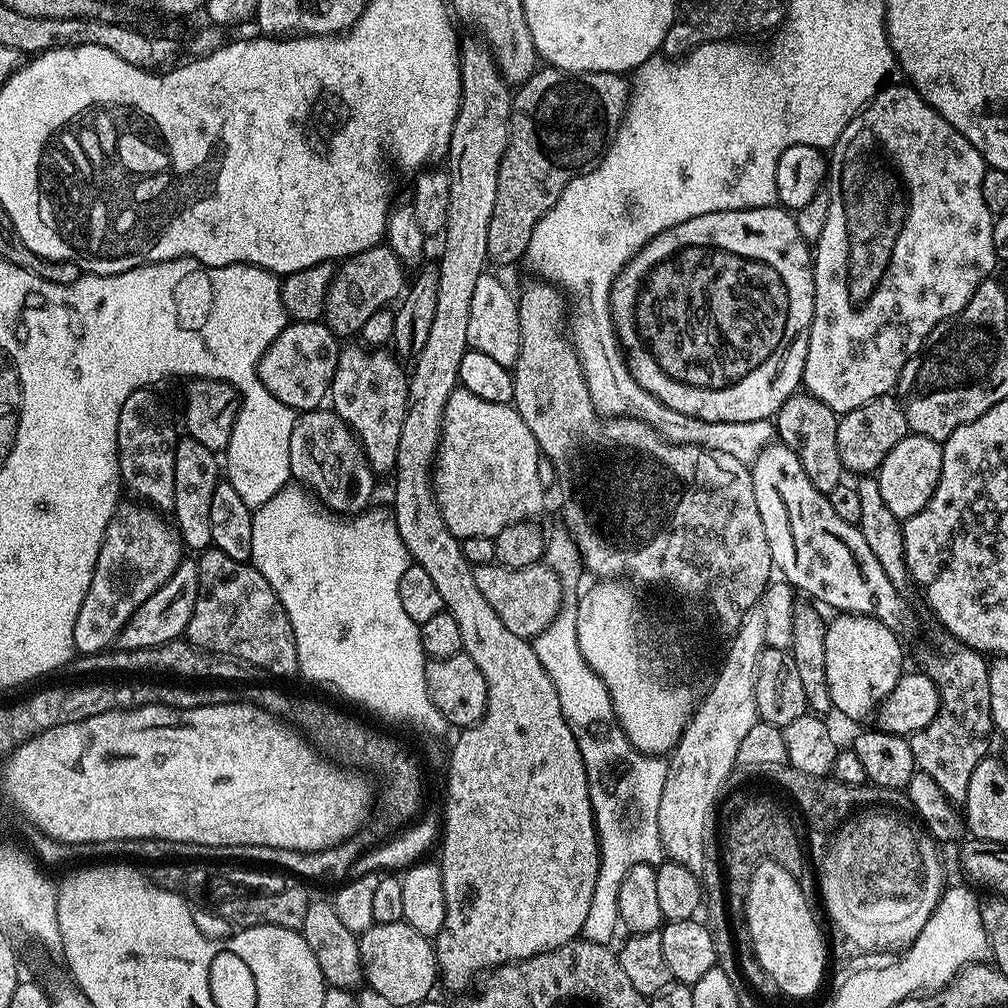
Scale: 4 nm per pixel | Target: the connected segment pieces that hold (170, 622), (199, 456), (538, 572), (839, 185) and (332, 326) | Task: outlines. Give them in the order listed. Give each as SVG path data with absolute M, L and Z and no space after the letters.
M190 558L181 559L176 572L169 580L161 586L124 625L117 634L114 644L119 651L142 650L150 646L171 645L176 639L183 637L188 630L190 614L194 614L194 602L198 602L198 566L196 560Z
M191 438L176 441L174 454L174 502L171 511L176 512L174 527L180 534L181 545L185 549L193 548L196 554L204 551L212 543L210 534L210 498L218 483L216 477L217 453L210 451L202 442Z
M499 562L477 564L472 569L474 582L482 590L482 598L490 602L494 614L502 621L506 630L525 638L534 638L554 620L564 601L564 588L552 573L547 563L531 564L525 568L507 568Z
M885 83L874 99L865 104L863 110L848 123L846 130L842 130L830 149L830 176L833 184L827 189L829 214L826 216L821 238L814 243L814 314L802 384L812 396L826 402L826 406L830 406L830 410L837 414L858 410L858 406L866 406L866 402L874 398L889 395L899 385L906 362L924 345L926 337L941 322L958 315L970 302L974 290L978 290L980 283L989 279L995 273L992 271L998 267L992 225L994 214L982 199L982 178L986 171L984 155L966 137L958 134L958 130L954 130L954 126L950 126L950 122L946 122L942 114L935 112L911 83L892 83Z
M377 246L347 257L335 269L332 277L332 284L324 299L323 323L338 338L355 337L362 332L363 326L375 311L401 299L405 287L404 275L406 272L398 256L388 246Z

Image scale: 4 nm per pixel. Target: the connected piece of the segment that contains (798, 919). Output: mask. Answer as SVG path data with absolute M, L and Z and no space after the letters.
M761 860L750 878L748 896L745 898L745 920L749 923L758 962L776 981L784 996L814 995L824 980L824 963L828 960L820 924L816 921L803 890L800 889L800 883L797 877L792 876L776 860Z

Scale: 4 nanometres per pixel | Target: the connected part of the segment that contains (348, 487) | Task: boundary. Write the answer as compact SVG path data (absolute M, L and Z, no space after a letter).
M313 410L297 415L290 434L290 466L291 475L306 483L303 485L337 514L358 514L373 503L372 487L377 477L368 465L364 445L336 412Z

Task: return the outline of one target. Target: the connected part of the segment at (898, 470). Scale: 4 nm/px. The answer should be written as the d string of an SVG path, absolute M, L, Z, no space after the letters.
M909 434L902 438L902 442L898 442L898 446L894 446L894 450L890 450L890 454L886 454L880 464L878 479L882 498L902 522L921 512L930 502L940 482L943 453L941 441Z

